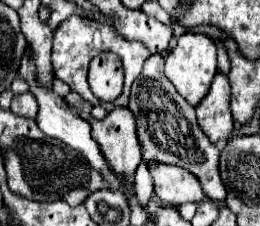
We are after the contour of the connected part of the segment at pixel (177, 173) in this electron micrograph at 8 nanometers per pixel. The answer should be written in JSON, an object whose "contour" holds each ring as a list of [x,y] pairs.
{"contour":[[[156,160],[148,162],[148,170],[152,174],[154,182],[154,194],[172,206],[182,206],[186,202],[200,202],[208,200],[204,198],[204,192],[200,188],[200,182],[192,172],[168,164],[160,164]]]}

